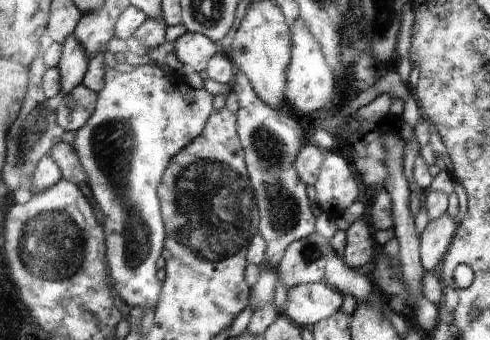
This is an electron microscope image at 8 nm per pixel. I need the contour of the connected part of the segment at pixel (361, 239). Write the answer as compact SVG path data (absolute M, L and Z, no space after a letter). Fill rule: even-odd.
M357 218L346 230L344 263L352 269L363 268L373 258L373 236L365 220Z

